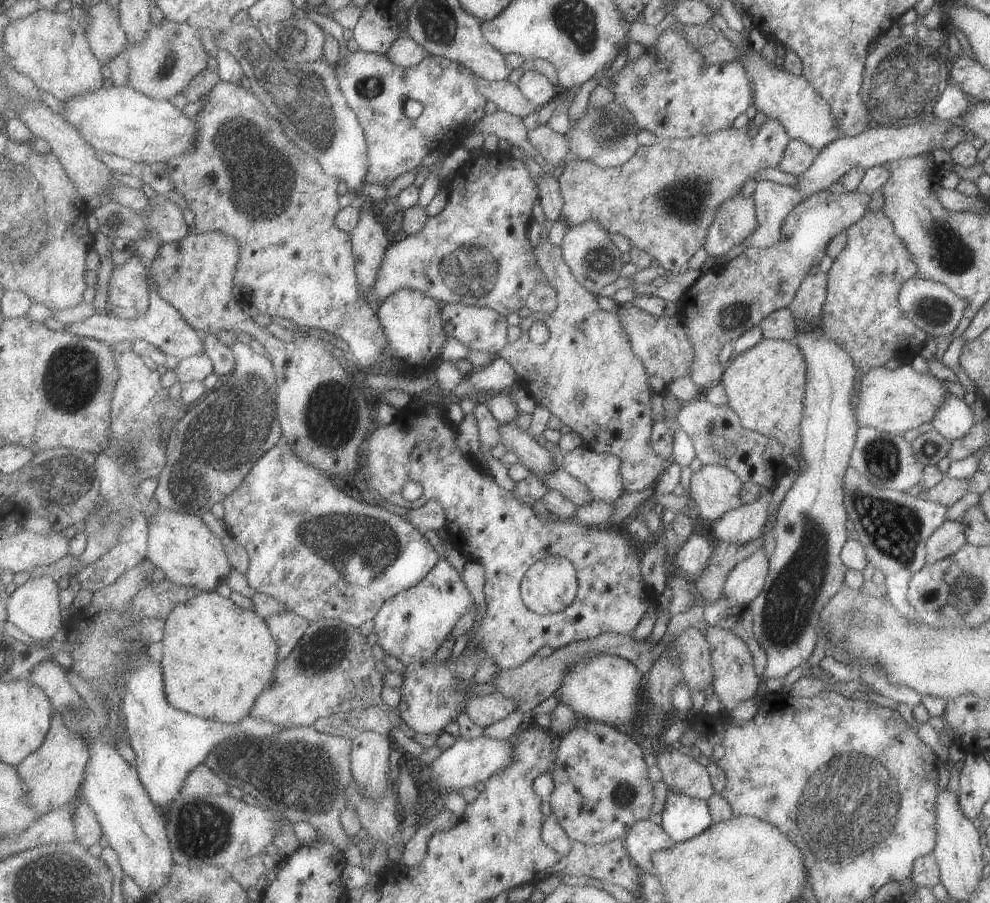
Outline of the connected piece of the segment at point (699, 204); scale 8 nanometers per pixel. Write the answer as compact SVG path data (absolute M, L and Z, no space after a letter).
M767 119L760 125L760 130L755 136L748 136L747 129L741 130L734 127L730 127L728 130L720 130L720 132L713 132L712 134L697 134L692 138L684 139L659 139L659 141L650 146L639 146L634 156L625 162L623 165L618 167L599 167L597 164L590 160L578 160L577 158L573 161L569 161L560 176L561 184L564 192L564 198L566 198L566 206L564 207L564 217L570 222L572 227L586 222L586 220L594 220L598 222L609 235L611 234L622 234L624 238L630 240L631 246L636 246L640 250L644 250L646 254L650 254L652 259L658 260L664 270L668 270L672 274L683 274L689 269L688 262L690 258L696 254L699 248L704 247L706 242L706 234L708 234L708 228L710 224L714 222L714 216L718 212L718 208L728 200L728 198L734 198L748 180L755 179L758 176L760 170L766 170L766 168L776 168L782 160L782 154L786 150L786 146L791 141L790 136L784 126L778 122L778 120Z

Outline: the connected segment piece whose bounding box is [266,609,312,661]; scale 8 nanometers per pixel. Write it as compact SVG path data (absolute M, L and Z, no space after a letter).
M290 609L288 612L266 618L266 622L277 637L278 644L281 644L279 661L290 658L290 654L296 650L296 646L299 646L300 641L312 626L312 621Z

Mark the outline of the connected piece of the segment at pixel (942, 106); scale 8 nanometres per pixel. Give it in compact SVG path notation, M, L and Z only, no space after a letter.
M949 80L947 87L942 91L942 96L939 96L935 104L933 114L942 120L964 118L973 101L956 82Z

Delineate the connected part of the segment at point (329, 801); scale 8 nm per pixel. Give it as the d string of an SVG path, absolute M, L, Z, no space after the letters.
M312 725L283 729L280 734L268 738L230 738L210 754L207 764L212 766L214 772L222 776L230 786L245 790L274 812L286 814L293 823L311 824L345 852L352 842L352 836L342 822L342 813L349 806L348 786L355 779L353 748L354 739L323 733Z

